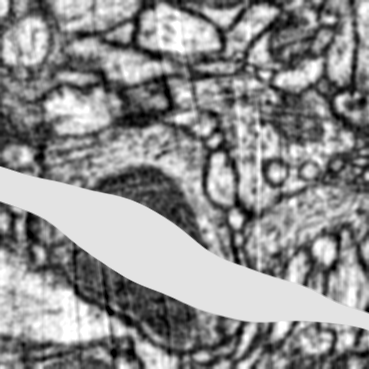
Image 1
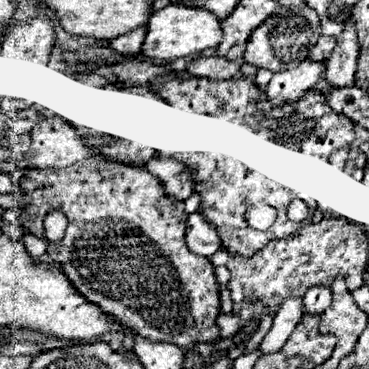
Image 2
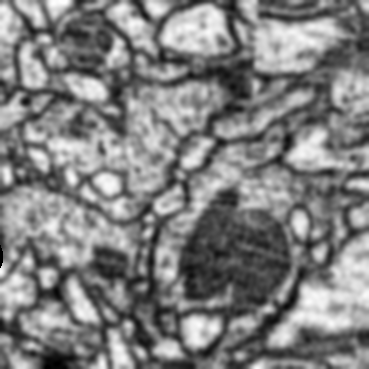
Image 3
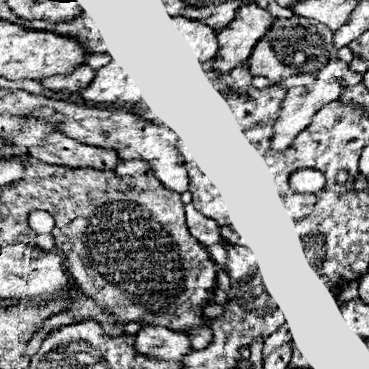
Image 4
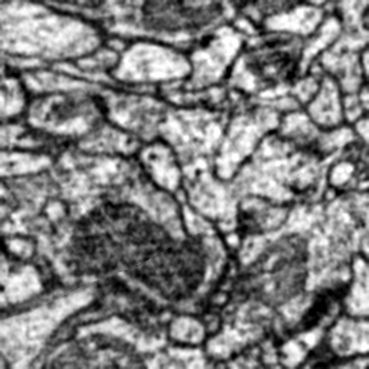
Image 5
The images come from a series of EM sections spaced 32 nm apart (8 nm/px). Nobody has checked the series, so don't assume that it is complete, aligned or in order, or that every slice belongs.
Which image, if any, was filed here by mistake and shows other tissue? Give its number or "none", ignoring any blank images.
none

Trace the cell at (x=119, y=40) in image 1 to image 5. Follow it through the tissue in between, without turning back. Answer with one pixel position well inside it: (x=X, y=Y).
(x=106, y=58)

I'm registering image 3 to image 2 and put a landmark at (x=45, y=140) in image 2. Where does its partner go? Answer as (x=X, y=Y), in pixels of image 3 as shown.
(x=317, y=141)

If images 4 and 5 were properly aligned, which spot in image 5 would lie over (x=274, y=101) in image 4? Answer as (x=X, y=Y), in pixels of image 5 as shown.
(x=219, y=128)

